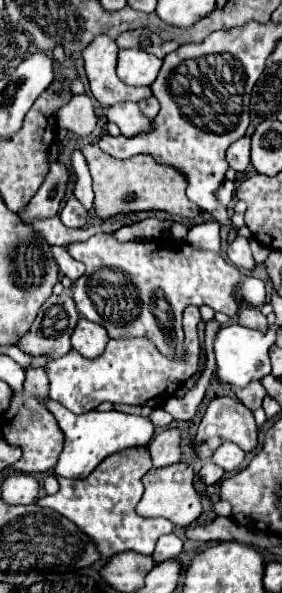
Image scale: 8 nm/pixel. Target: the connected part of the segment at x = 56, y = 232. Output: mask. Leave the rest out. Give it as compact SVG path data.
M51 218L51 220L41 220L33 226L35 232L39 232L49 244L57 246L66 246L71 242L84 242L89 239L89 236L94 236L91 226L73 230L73 228L65 228L61 224L59 218Z

